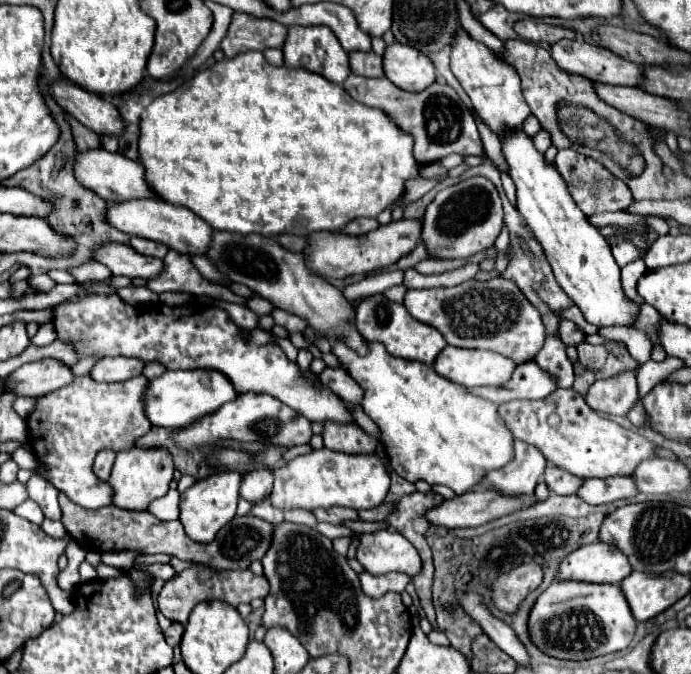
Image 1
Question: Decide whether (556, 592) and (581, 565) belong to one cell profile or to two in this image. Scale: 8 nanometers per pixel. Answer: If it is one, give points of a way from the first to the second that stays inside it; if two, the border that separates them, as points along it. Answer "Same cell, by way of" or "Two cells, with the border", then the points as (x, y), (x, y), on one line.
Two cells, with the border (555, 579), (558, 582), (574, 581), (583, 583), (611, 584), (620, 586)

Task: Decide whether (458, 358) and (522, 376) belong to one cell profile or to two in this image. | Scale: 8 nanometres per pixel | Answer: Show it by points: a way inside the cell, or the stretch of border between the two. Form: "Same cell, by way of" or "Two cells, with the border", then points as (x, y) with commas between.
Two cells, with the border (466, 388), (482, 386), (501, 387), (501, 385), (505, 385), (505, 383), (509, 381), (510, 376), (516, 369), (516, 366)

